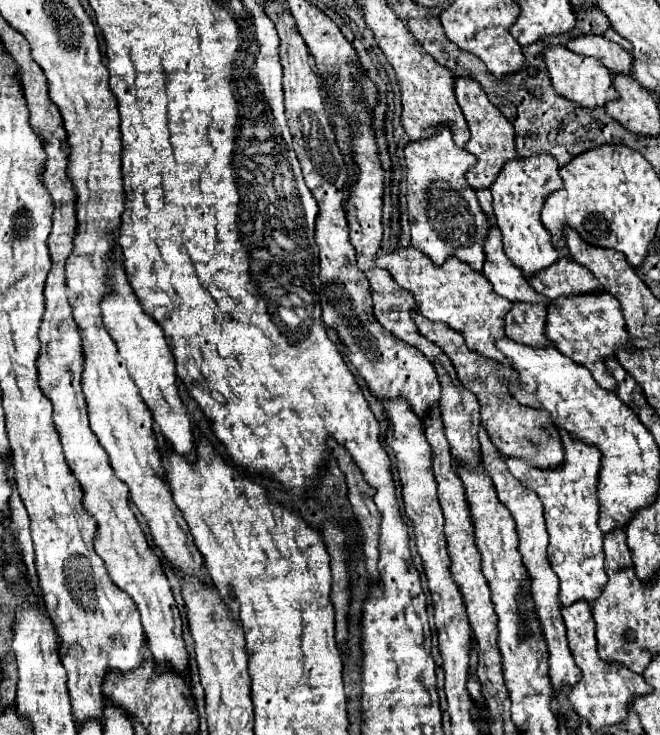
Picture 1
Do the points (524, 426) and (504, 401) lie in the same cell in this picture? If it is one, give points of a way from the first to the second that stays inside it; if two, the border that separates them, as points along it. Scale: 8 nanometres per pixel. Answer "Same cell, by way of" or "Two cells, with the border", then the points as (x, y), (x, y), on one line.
Same cell, by way of (512, 412)

